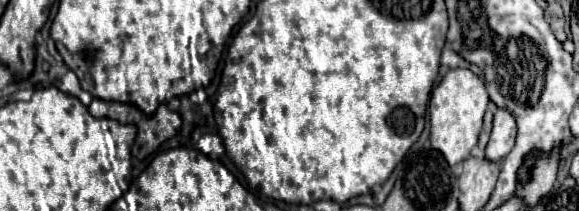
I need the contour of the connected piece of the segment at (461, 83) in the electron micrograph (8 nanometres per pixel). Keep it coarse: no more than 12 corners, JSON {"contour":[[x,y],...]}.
{"contour":[[451,69],[429,103],[431,145],[449,165],[477,143],[489,103],[471,69]]}

